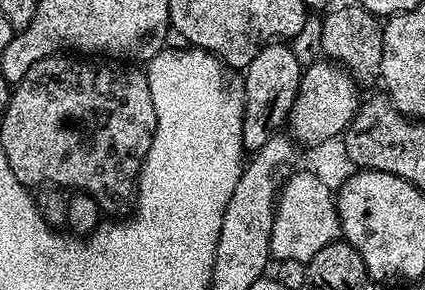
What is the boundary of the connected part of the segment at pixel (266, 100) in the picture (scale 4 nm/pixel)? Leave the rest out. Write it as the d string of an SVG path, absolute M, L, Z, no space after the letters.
M286 41L268 43L260 49L260 53L256 53L256 57L252 57L252 61L244 69L246 79L241 80L244 96L242 146L247 152L260 150L273 135L283 130L296 101L303 70L304 65L296 57L293 46Z

